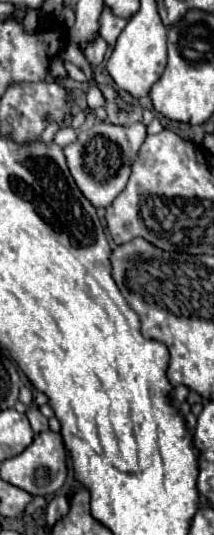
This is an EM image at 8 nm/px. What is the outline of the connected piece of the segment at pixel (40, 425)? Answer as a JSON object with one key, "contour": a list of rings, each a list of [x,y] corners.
{"contour":[[[31,405],[31,407],[27,409],[27,419],[29,419],[31,429],[33,429],[35,433],[49,431],[49,423],[47,423],[47,419],[41,415],[41,411],[37,409],[37,405]]]}

